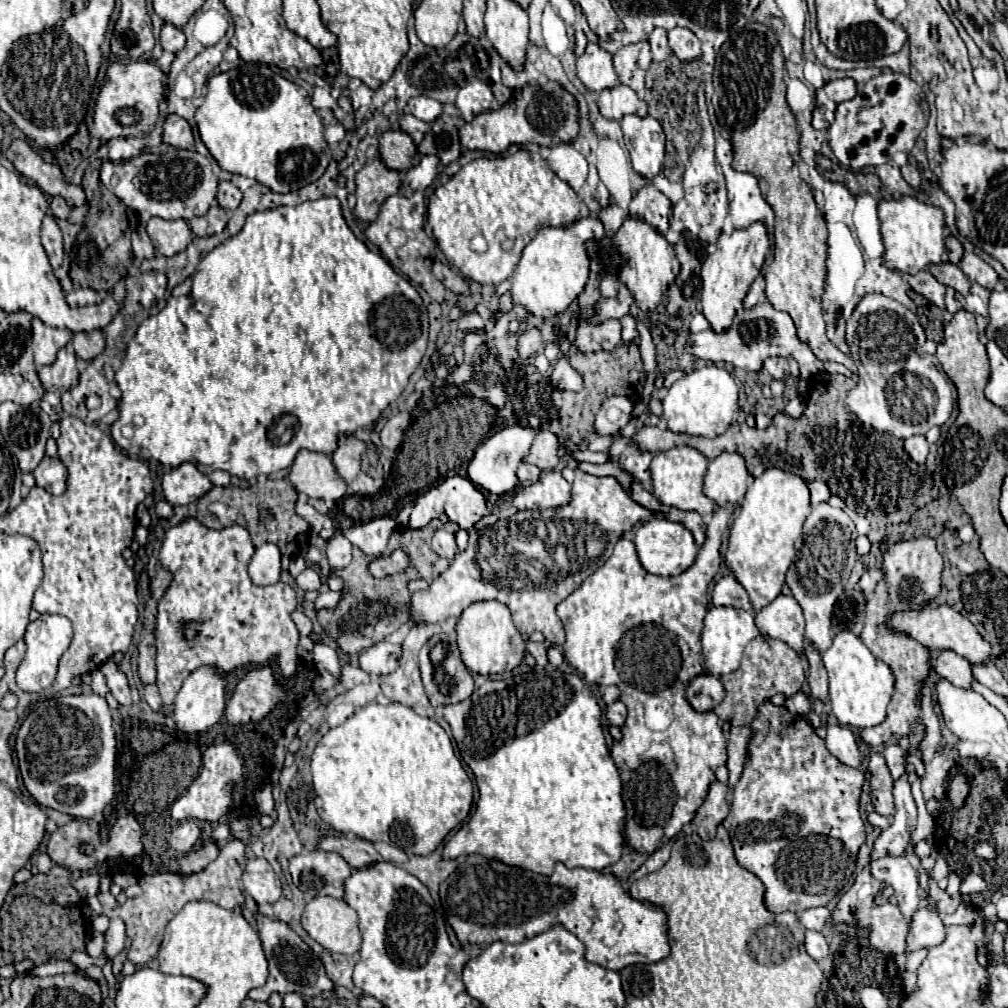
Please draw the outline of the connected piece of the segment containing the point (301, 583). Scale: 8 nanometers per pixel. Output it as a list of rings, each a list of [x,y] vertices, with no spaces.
[[[307,566],[299,576],[297,576],[297,586],[301,590],[319,590],[321,586],[321,578],[319,578],[319,570],[315,566]]]

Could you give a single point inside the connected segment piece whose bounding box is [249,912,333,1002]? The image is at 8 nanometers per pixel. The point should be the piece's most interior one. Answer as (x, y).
(293, 967)

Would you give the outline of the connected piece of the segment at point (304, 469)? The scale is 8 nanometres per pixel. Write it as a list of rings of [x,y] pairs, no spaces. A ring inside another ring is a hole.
[[[301,450],[291,466],[289,480],[295,490],[321,500],[341,500],[347,494],[345,482],[337,474],[331,458],[327,454]]]

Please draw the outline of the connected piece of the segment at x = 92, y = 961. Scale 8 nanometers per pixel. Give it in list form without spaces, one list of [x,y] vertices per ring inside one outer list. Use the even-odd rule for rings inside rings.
[[[75,951],[70,957],[70,962],[76,965],[78,968],[82,970],[86,970],[89,966],[97,965],[99,967],[103,967],[105,962],[107,961],[107,956],[103,954],[103,956],[99,958],[90,958],[86,952]]]

